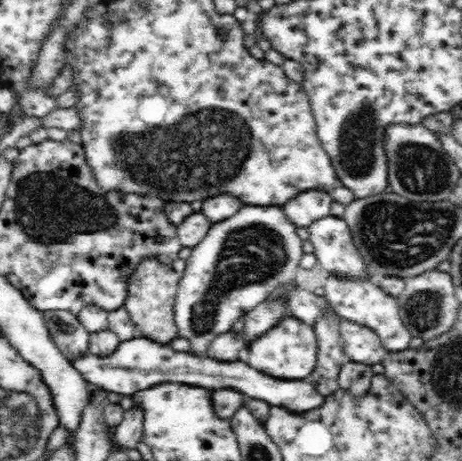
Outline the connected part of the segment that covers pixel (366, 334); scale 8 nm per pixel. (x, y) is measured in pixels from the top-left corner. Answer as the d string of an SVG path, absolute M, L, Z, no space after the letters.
M341 320L339 326L343 350L351 361L366 366L382 363L388 350L371 327L345 320Z

